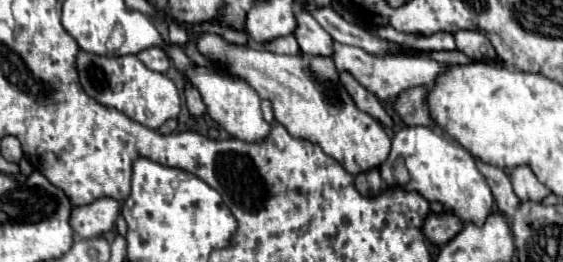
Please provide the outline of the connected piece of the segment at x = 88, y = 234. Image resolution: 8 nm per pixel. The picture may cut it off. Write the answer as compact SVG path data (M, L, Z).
M99 198L87 206L77 206L71 212L69 224L79 238L97 238L115 226L121 204L113 198Z

